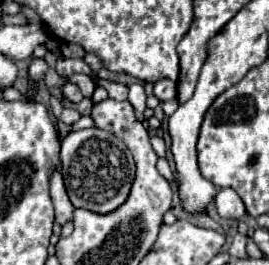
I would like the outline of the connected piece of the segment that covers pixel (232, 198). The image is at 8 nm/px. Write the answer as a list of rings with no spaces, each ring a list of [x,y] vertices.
[[[219,189],[215,205],[223,219],[241,219],[245,215],[245,205],[233,189]]]

